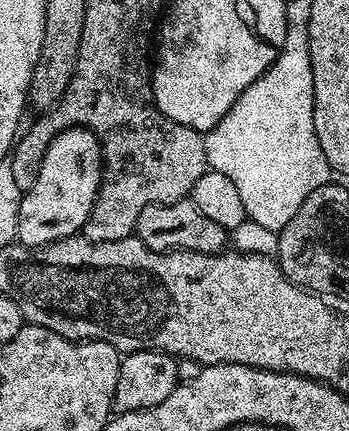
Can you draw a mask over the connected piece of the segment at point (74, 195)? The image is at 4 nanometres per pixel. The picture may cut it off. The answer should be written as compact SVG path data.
M65 129L63 133L57 133L50 141L46 149L44 159L40 163L40 175L36 175L36 183L26 193L22 194L20 211L18 212L17 240L26 247L41 247L51 245L53 241L59 241L65 237L73 237L78 229L90 220L98 199L98 188L102 186L102 144L98 136L90 129Z

